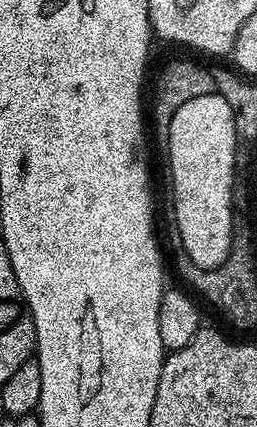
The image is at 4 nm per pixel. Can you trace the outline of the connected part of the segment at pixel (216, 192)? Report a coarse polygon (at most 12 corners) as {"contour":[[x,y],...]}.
{"contour":[[223,96],[173,113],[173,227],[206,271],[231,255],[237,145]]}

